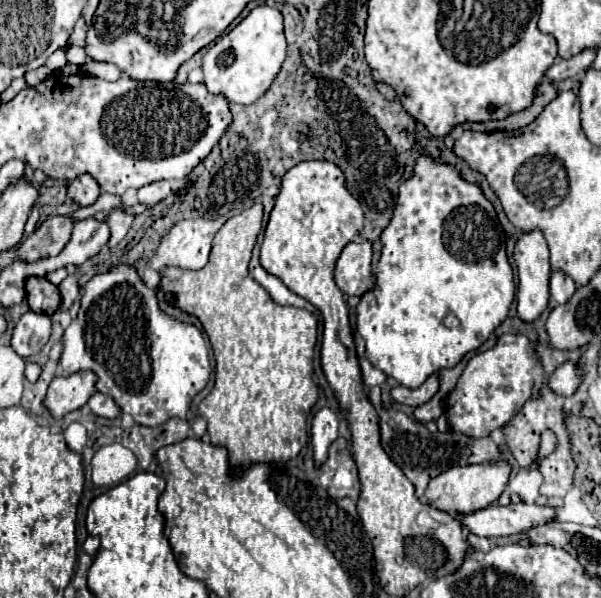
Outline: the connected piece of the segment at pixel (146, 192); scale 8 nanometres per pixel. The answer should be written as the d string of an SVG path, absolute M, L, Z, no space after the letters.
M158 180L158 182L152 182L152 184L142 186L138 190L138 202L140 204L146 204L146 206L154 206L160 200L164 200L170 192L172 192L170 182L168 180Z

